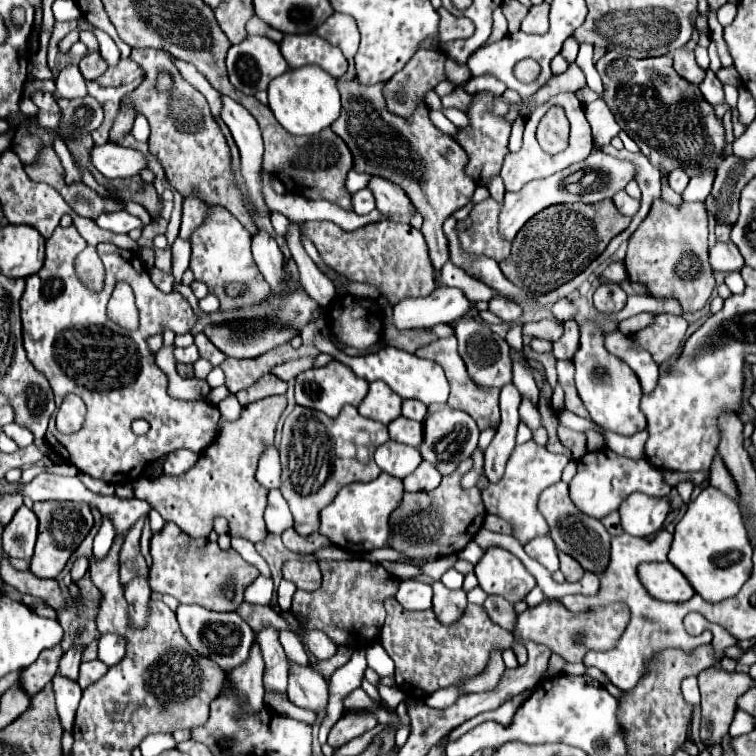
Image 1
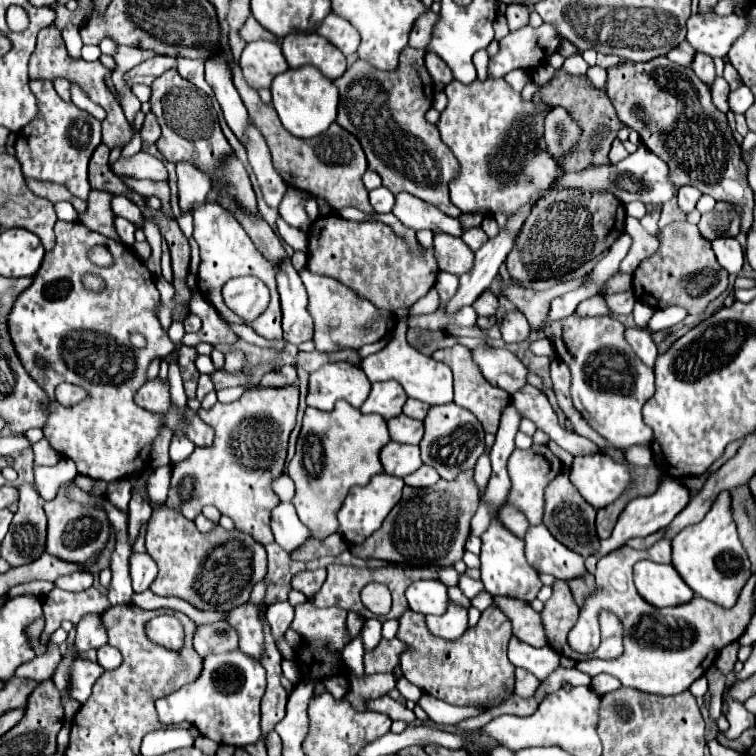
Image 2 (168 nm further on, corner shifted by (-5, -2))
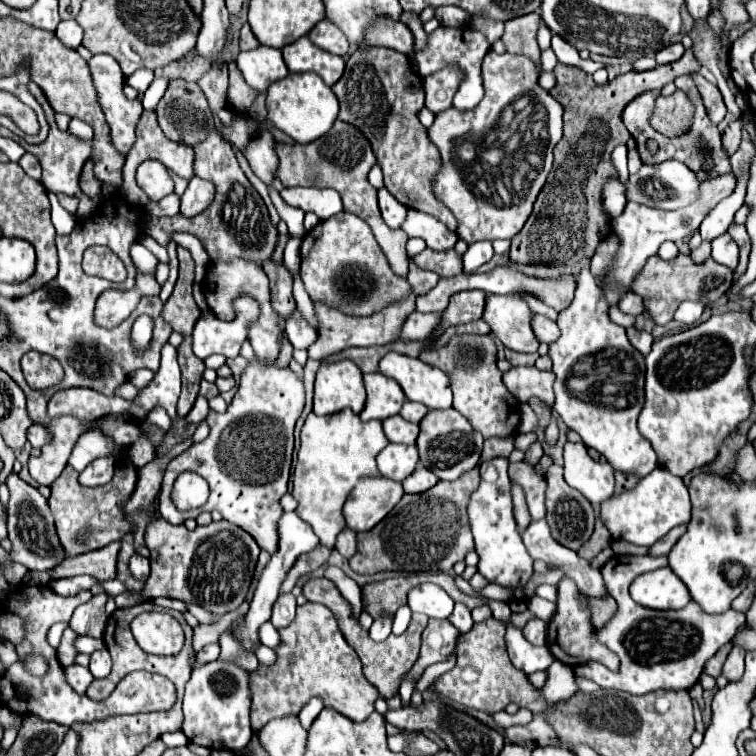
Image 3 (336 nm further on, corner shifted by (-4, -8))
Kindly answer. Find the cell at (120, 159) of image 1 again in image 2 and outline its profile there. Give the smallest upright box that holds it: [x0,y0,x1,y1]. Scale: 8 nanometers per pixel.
[110,152,168,180]

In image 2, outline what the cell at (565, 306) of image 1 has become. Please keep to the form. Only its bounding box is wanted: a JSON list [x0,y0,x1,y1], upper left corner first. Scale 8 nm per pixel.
[576,296,610,316]

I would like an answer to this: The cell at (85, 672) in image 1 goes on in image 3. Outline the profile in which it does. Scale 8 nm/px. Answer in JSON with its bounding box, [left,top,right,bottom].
[65,664,93,694]

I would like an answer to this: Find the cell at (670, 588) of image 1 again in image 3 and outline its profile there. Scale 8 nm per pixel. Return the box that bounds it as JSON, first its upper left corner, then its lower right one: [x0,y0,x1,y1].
[631,566,691,610]

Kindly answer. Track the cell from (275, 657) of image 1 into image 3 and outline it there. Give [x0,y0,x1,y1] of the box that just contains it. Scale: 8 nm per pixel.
[271,592,295,628]

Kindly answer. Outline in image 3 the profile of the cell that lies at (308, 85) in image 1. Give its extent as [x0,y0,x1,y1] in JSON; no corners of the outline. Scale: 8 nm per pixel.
[267,72,339,144]

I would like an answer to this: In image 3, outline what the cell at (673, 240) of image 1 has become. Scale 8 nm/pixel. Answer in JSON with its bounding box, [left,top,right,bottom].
[631,254,733,326]

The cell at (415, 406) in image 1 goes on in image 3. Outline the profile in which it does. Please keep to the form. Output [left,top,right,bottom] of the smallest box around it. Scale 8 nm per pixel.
[399,400,429,422]

